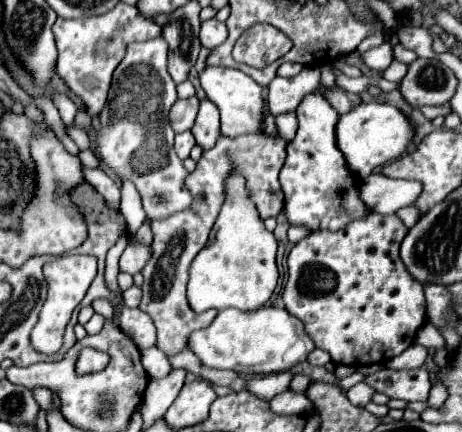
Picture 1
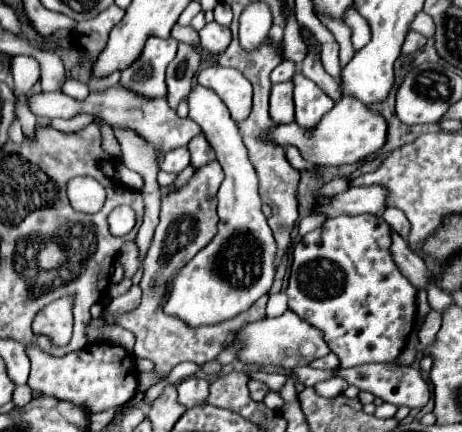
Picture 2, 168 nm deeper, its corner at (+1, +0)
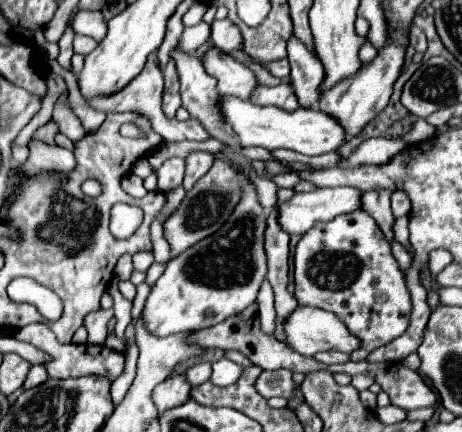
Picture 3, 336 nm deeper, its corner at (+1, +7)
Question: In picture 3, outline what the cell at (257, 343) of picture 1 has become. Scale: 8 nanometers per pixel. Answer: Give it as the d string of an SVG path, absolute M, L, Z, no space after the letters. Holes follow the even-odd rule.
M299 306L285 322L287 344L303 354L315 356L323 350L339 350L345 354L355 352L359 348L359 338L347 332L345 324L331 312L323 312L321 308L305 308Z

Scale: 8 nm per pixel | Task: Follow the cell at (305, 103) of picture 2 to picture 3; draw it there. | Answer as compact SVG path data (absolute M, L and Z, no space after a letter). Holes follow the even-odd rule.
M293 34L287 42L287 58L291 64L291 86L299 96L299 104L303 108L317 106L321 94L319 86L323 82L323 64L319 64L319 58Z

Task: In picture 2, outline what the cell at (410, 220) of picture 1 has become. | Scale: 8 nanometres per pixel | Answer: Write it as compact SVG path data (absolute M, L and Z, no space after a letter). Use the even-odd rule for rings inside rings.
M387 207L387 211L383 211L383 219L391 225L391 229L395 233L399 233L403 239L407 239L409 231L411 231L411 225L407 223L407 217L403 215L403 211L399 211L395 207Z

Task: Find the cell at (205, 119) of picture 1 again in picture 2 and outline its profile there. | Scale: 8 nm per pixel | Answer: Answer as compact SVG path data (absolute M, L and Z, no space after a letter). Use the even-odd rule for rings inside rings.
M203 133L195 135L195 139L191 139L189 151L191 151L191 165L195 165L195 169L199 169L201 165L205 165L205 163L209 163L209 161L215 159L215 151L207 143L207 139L205 139Z

